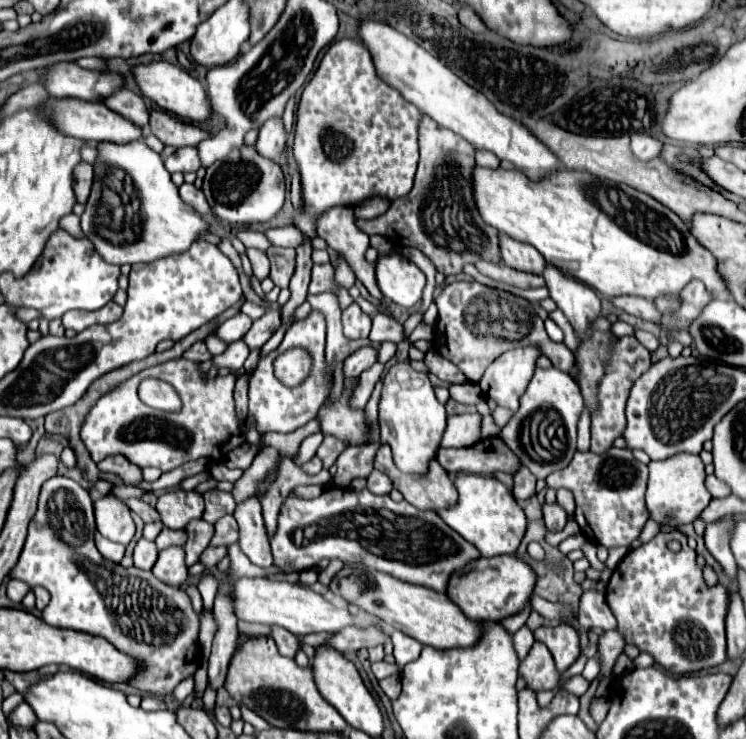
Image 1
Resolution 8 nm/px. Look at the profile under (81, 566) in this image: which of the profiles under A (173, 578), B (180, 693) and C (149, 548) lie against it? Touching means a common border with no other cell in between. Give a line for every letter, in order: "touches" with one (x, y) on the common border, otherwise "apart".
A: touches (162, 582)
B: touches (180, 681)
C: touches (140, 568)

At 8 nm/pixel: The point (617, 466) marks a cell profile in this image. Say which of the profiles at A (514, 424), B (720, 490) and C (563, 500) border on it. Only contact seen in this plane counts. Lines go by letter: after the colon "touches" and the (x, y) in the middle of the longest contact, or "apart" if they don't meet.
A: touches (568, 462)
B: apart
C: touches (573, 498)

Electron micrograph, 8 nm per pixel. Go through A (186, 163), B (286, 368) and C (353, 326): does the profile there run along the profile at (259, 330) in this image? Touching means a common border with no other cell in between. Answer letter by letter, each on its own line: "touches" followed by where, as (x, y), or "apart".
A: apart
B: apart
C: apart

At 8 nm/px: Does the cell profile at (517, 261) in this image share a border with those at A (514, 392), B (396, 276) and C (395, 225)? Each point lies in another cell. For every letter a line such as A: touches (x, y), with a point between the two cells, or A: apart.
A: apart
B: apart
C: touches (497, 247)

